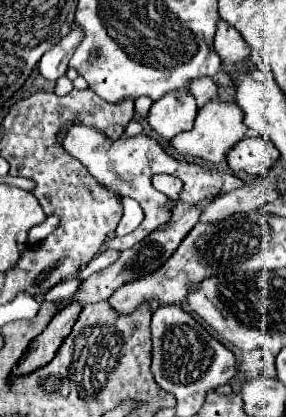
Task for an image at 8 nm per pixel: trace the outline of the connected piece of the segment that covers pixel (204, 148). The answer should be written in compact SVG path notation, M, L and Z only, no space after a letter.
M214 100L206 104L204 108L198 110L194 128L190 132L178 134L170 144L176 154L180 156L192 156L192 158L202 158L206 162L222 162L228 156L228 150L232 150L244 136L246 136L246 126L242 124L242 110L238 108L236 102L222 102Z

